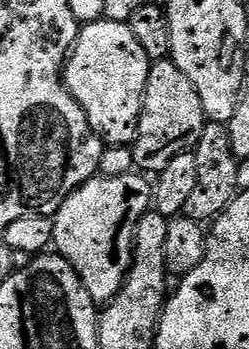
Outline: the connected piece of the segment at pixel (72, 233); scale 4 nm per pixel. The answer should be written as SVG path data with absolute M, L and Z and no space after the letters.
M132 171L116 177L92 177L80 189L73 191L53 214L54 252L75 268L85 291L89 291L95 302L109 303L119 294L131 270L131 260L135 258L135 232L139 221L152 205L152 182Z

